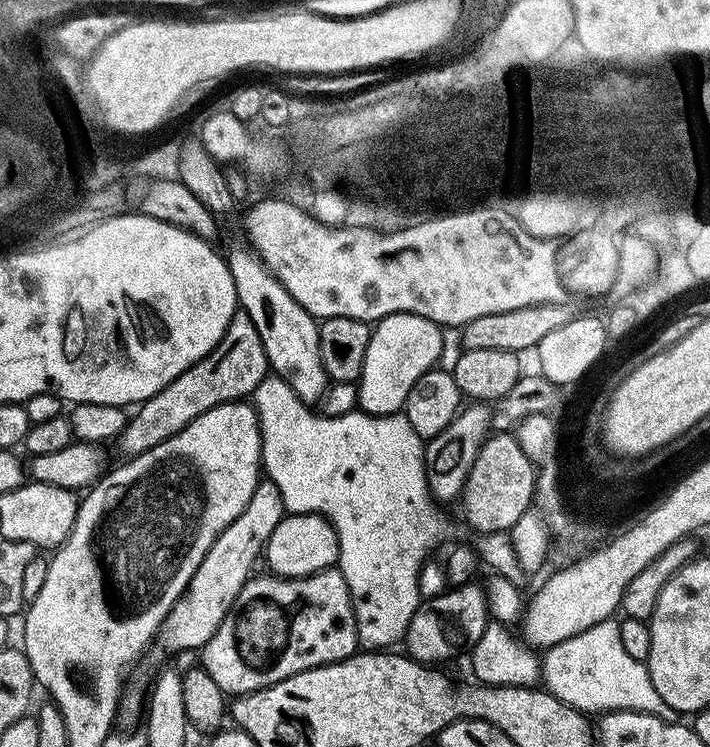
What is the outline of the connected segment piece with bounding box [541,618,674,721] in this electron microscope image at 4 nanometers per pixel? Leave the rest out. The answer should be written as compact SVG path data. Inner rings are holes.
M609 618L547 649L541 659L541 679L545 689L586 714L645 712L659 720L671 721L672 708L662 702L658 690L650 682L647 665L627 654L619 628L619 623Z

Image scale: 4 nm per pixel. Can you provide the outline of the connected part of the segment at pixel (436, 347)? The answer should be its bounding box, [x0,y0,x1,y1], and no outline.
[356,312,444,416]

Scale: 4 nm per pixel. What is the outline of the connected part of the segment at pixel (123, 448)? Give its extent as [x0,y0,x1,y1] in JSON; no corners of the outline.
[118,310,269,457]

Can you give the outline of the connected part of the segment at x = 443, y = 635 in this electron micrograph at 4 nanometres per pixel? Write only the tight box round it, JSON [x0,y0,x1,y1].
[402,582,490,666]

